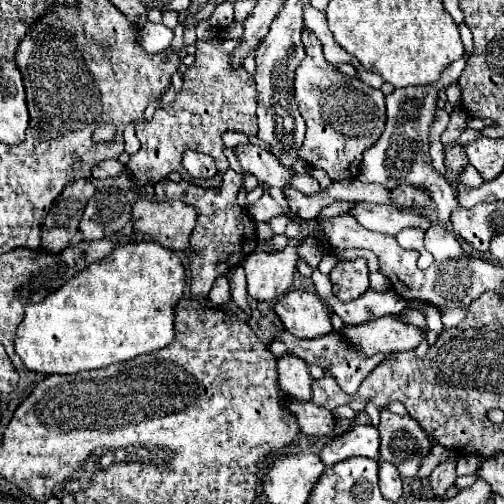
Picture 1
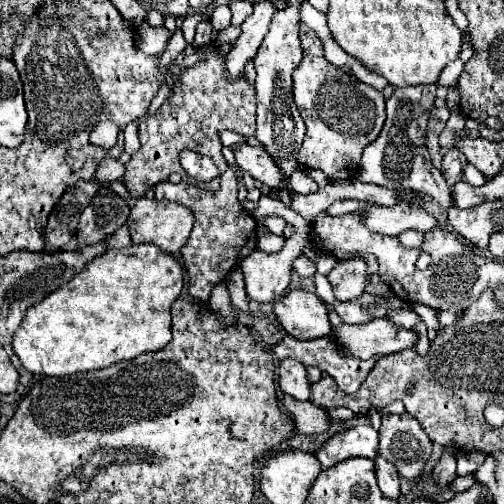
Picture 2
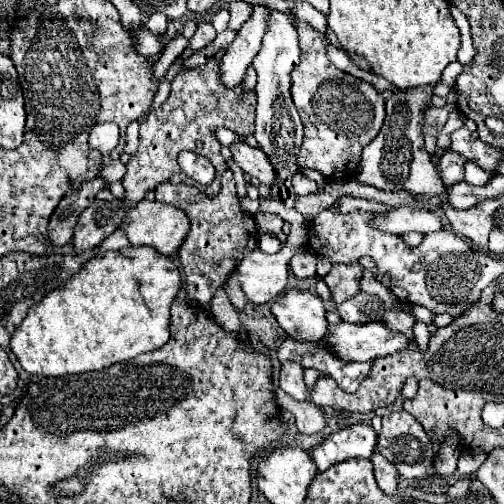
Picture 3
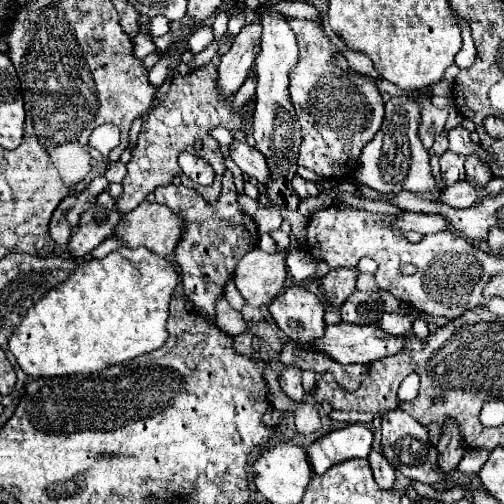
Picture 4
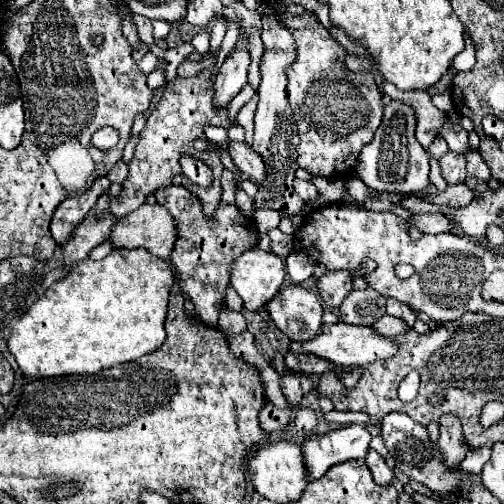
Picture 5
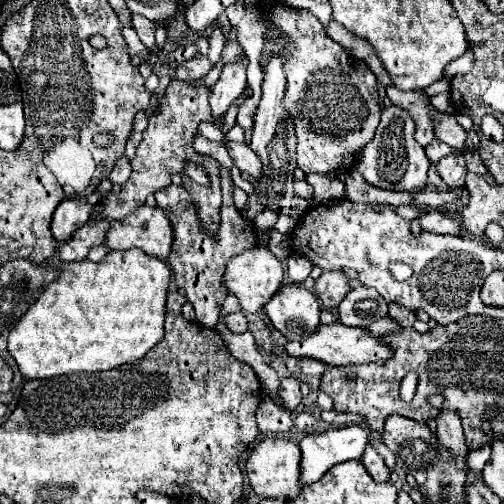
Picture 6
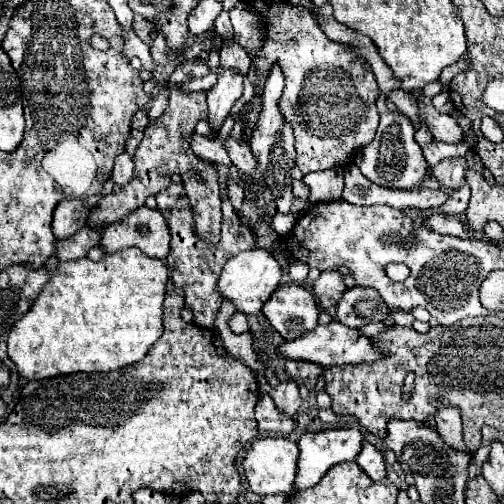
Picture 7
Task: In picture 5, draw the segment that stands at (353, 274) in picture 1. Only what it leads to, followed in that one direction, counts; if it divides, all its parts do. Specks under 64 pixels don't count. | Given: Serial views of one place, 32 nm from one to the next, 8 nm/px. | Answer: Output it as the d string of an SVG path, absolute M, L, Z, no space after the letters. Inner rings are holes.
M348 270L326 272L322 278L318 278L318 290L320 290L322 302L330 308L338 308L346 300L346 296L354 290L352 282L354 282L354 276Z

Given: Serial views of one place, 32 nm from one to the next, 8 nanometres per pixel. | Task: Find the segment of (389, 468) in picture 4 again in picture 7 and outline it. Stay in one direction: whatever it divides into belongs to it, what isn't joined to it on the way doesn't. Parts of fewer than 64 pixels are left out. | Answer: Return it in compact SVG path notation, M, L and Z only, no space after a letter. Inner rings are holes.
M364 442L360 456L356 458L356 462L360 464L360 468L364 468L364 472L372 478L372 480L382 480L386 478L386 464L382 454L378 452L378 448L370 442Z

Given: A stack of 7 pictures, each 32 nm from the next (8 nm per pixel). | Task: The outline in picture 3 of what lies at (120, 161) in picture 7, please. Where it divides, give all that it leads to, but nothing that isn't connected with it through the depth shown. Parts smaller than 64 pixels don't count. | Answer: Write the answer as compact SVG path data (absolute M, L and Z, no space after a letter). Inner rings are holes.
M104 156L102 168L100 168L100 174L98 174L102 180L106 180L108 184L118 182L118 180L122 180L124 174L126 174L126 166L120 160L112 160L110 156Z

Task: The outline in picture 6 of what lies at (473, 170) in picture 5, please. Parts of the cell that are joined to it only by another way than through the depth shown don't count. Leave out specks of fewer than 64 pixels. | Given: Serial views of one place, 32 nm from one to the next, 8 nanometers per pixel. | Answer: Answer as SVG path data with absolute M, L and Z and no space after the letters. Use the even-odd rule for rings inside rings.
M477 150L474 151L466 151L465 159L467 162L467 170L474 174L480 174L480 176L486 176L488 174L488 168L486 168L486 164L482 162L480 155Z

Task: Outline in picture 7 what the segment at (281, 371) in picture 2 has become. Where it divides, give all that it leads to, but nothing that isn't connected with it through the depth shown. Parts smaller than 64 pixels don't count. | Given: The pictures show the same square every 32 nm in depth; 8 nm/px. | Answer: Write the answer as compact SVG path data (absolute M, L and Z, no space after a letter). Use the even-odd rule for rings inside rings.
M284 380L280 382L272 392L270 396L274 398L276 402L276 408L294 416L298 412L298 406L300 406L300 392L298 392L298 384L294 380Z

